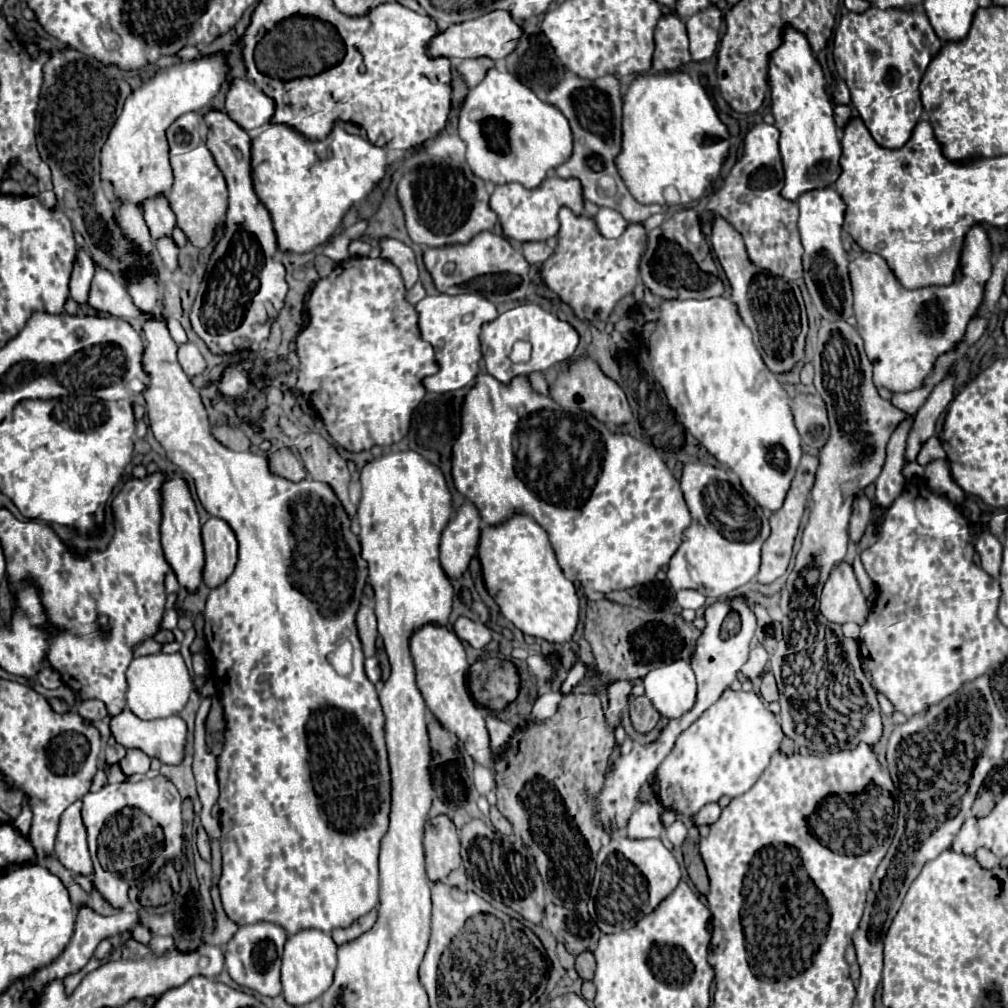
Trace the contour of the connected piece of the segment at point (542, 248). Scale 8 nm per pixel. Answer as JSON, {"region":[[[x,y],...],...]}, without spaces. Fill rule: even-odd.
{"region":[[[537,241],[537,243],[523,243],[523,255],[525,255],[525,259],[527,259],[531,265],[543,263],[551,253],[553,253],[553,249],[547,247],[547,245],[541,243],[541,241]]]}

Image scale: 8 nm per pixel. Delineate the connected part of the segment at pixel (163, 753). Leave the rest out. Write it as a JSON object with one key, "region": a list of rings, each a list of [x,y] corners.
{"region":[[[123,709],[119,715],[111,719],[111,733],[119,745],[125,749],[141,749],[145,755],[159,759],[165,765],[179,765],[185,759],[185,743],[187,743],[187,723],[179,717],[167,717],[167,719],[155,719],[155,721],[143,721],[135,717],[129,709]]]}

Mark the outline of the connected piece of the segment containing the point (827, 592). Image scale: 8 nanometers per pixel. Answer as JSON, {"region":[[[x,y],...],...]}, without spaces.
{"region":[[[841,561],[829,573],[821,593],[821,613],[833,623],[847,623],[853,621],[857,625],[865,623],[867,619],[867,605],[861,593],[861,587],[855,579],[853,567]]]}

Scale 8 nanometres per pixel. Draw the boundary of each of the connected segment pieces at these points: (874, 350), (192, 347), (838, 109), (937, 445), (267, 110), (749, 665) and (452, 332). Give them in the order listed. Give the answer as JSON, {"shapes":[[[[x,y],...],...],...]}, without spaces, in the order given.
{"shapes":[[[[981,223],[965,233],[955,281],[945,287],[905,289],[877,253],[861,253],[849,263],[853,287],[853,311],[857,329],[865,341],[865,353],[873,363],[873,383],[889,391],[913,391],[933,371],[935,359],[953,349],[965,335],[965,327],[983,303],[983,287],[991,277],[991,241]]],[[[187,341],[187,343],[181,343],[179,349],[177,349],[177,359],[179,359],[179,365],[183,367],[183,371],[193,377],[193,375],[199,375],[205,371],[205,359],[203,355],[199,353],[197,345]]],[[[835,105],[835,123],[837,123],[839,131],[845,127],[849,117],[851,117],[851,107],[849,105]]],[[[931,437],[931,439],[927,439],[925,443],[923,443],[923,447],[921,447],[921,451],[919,451],[919,455],[917,455],[917,463],[919,465],[927,465],[927,463],[931,463],[931,461],[935,461],[935,459],[945,459],[947,455],[945,455],[945,451],[943,451],[943,447],[941,447],[941,441],[937,439],[937,437]]],[[[233,79],[225,95],[225,111],[243,129],[257,129],[269,123],[275,103],[249,79]]],[[[755,645],[749,653],[749,659],[747,663],[741,667],[741,671],[749,677],[749,679],[755,679],[755,677],[761,677],[763,671],[765,671],[765,665],[767,665],[767,651],[761,647],[761,645]]],[[[461,293],[461,295],[433,295],[425,297],[415,305],[417,325],[423,341],[431,343],[435,349],[435,361],[439,371],[423,379],[423,387],[429,393],[447,393],[455,389],[463,389],[473,383],[481,369],[481,325],[485,321],[493,321],[497,317],[495,305],[477,293]]]]}

